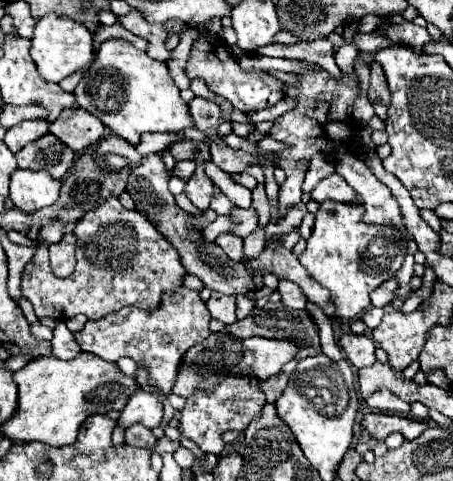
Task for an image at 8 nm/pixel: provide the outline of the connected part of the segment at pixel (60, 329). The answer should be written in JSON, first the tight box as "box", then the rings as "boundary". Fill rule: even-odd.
{"box":[51,322,81,360],"boundary":[[[57,322],[57,328],[53,330],[53,340],[51,340],[51,356],[67,360],[67,358],[77,358],[81,352],[75,336],[69,332],[65,322]]]}

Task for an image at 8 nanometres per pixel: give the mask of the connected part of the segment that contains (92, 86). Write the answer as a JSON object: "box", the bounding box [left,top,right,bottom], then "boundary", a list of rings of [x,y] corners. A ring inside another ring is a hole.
{"box":[73,40,195,146],"boundary":[[[105,40],[99,48],[97,62],[83,74],[73,94],[77,106],[95,114],[107,130],[133,146],[139,144],[145,132],[183,134],[187,128],[195,126],[187,102],[179,96],[179,88],[169,76],[167,64],[149,58],[147,52],[137,50],[127,40]]]}

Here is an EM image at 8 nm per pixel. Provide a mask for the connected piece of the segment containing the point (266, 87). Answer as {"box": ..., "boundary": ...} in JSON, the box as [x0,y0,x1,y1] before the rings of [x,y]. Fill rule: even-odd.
{"box":[187,32,283,112],"boundary":[[[207,32],[197,36],[193,42],[191,56],[187,62],[187,76],[189,78],[203,78],[211,92],[227,98],[233,104],[233,108],[237,108],[241,112],[271,108],[279,100],[283,100],[283,84],[279,80],[267,76],[267,72],[261,72],[261,70],[243,72],[239,68],[239,62],[231,56],[229,48],[225,44],[221,44],[217,36],[207,34]],[[221,52],[223,52],[223,58],[221,58]]]}

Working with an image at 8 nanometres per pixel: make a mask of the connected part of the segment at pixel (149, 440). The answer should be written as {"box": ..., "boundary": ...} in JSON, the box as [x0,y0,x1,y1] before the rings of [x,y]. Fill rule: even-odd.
{"box":[125,426,157,448],"boundary":[[[129,426],[129,430],[125,430],[125,444],[153,448],[157,444],[157,438],[153,436],[151,430],[145,430],[145,426]]]}

